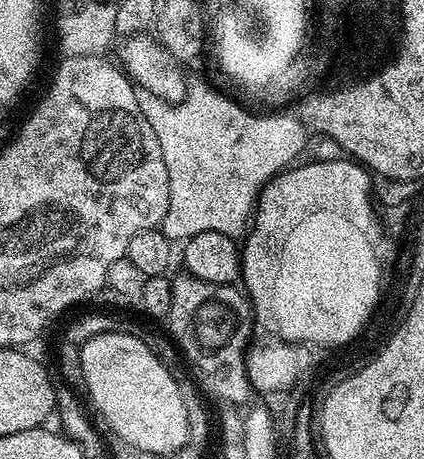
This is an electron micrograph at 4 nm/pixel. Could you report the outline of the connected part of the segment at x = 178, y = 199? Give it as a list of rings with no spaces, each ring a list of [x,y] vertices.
[[[192,82],[182,103],[166,103],[148,91],[138,92],[143,115],[153,133],[157,133],[161,157],[165,157],[165,169],[169,169],[169,209],[163,218],[161,230],[172,241],[186,241],[206,231],[232,237],[242,236],[252,222],[263,187],[284,169],[290,168],[298,155],[304,154],[309,131],[302,118],[294,114],[267,113],[262,119],[259,115],[250,115],[242,102],[220,91],[214,91],[203,83]]]

